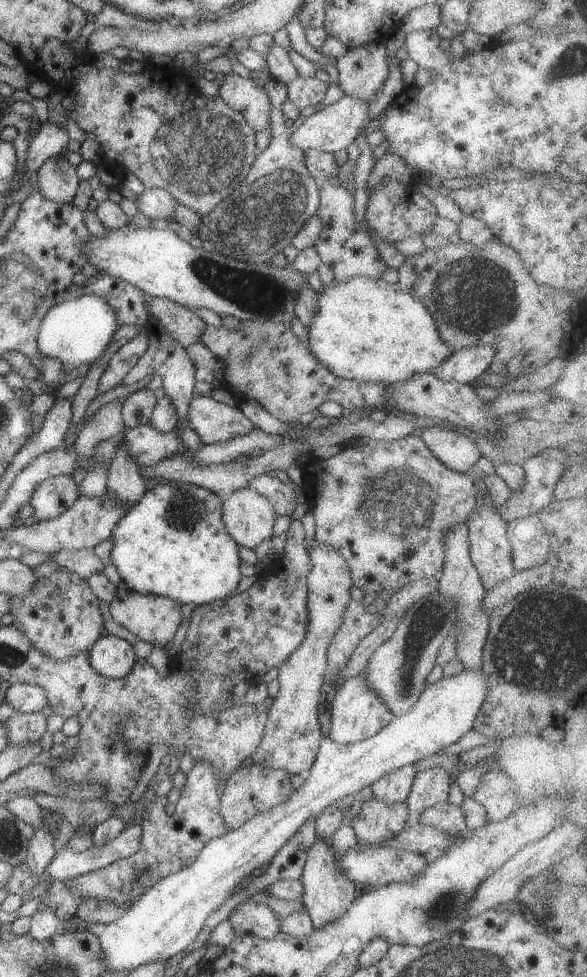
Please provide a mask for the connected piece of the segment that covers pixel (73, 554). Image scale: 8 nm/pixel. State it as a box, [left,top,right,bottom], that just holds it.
[47,549,106,580]

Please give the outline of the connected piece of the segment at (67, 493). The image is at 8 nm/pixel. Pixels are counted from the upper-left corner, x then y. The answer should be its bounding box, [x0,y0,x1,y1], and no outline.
[29,475,79,521]

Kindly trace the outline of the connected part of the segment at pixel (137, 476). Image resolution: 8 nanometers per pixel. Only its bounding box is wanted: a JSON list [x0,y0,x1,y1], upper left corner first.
[107,447,148,506]

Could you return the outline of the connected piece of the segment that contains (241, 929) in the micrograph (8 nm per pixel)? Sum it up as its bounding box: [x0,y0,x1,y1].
[228,899,282,939]

